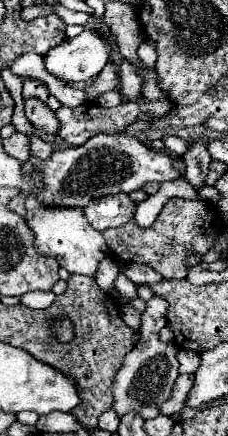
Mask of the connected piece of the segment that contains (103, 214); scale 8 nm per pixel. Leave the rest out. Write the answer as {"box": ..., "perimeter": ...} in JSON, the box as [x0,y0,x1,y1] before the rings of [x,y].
{"box":[83,193,135,231],"perimeter":[[[117,193],[93,199],[83,211],[93,229],[105,231],[109,227],[125,225],[135,213],[135,203],[129,199],[127,193]]]}

